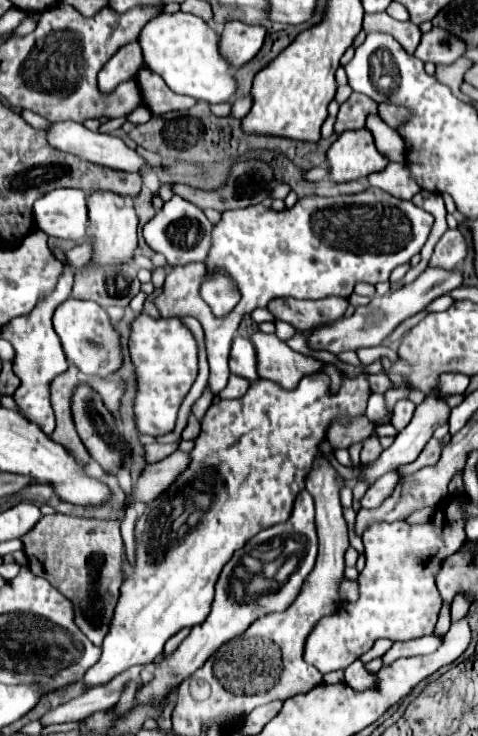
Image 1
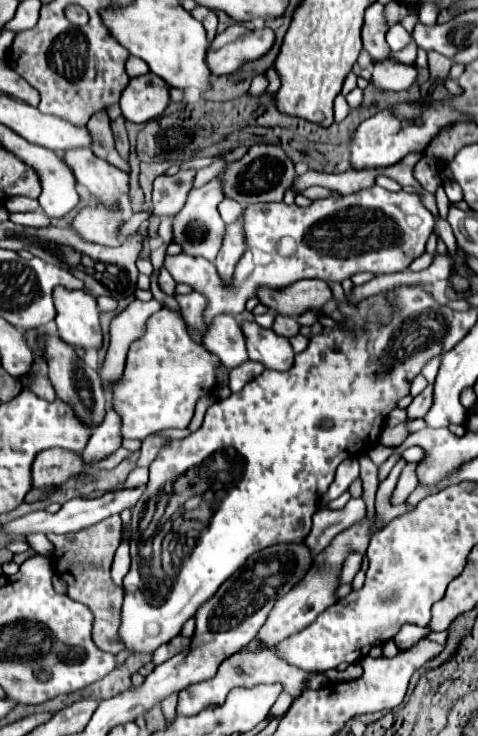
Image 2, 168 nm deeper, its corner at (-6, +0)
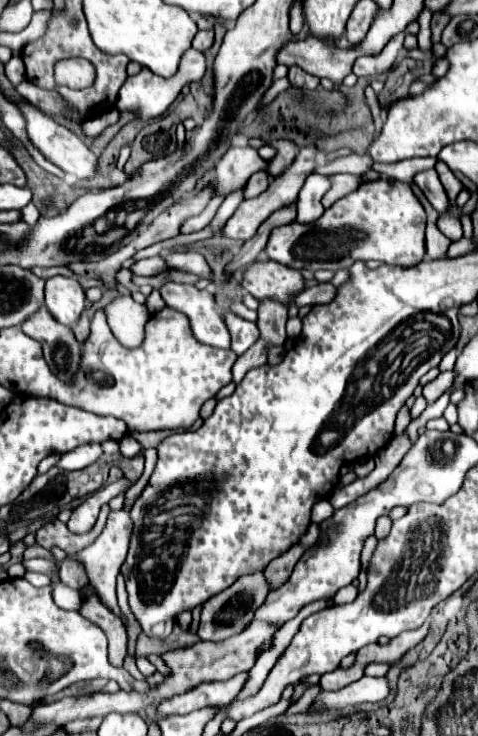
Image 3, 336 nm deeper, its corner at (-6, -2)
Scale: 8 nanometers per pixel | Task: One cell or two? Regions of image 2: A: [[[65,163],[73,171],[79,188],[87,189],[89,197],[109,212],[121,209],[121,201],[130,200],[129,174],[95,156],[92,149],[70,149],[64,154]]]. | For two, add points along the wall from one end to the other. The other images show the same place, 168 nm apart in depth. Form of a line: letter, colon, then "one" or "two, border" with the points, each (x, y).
A: one

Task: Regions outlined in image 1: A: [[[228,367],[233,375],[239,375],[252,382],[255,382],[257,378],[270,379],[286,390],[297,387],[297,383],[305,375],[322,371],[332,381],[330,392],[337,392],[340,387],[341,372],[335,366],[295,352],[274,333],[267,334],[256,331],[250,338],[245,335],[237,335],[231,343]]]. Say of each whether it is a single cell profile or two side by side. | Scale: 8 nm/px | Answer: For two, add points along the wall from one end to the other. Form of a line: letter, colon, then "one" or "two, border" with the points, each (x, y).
A: two, border (250, 338), (249, 341), (252, 344), (256, 357), (256, 372), (259, 377)

